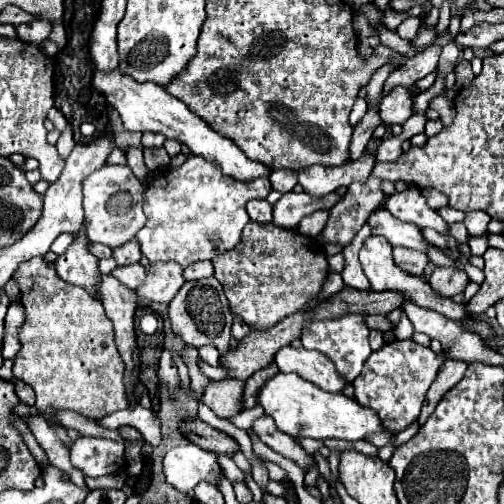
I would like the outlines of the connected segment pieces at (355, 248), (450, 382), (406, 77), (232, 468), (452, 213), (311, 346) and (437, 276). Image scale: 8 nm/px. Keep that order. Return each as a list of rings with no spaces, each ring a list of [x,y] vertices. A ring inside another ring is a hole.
[[[365,224],[365,226],[359,230],[359,234],[353,238],[353,242],[351,242],[349,246],[345,246],[345,248],[343,248],[343,256],[345,256],[345,270],[341,272],[341,276],[343,276],[345,286],[349,286],[349,288],[367,290],[367,288],[371,286],[371,284],[369,284],[369,280],[367,280],[367,276],[363,274],[361,264],[359,264],[359,258],[357,258],[359,250],[361,250],[361,244],[363,244],[363,240],[365,240],[367,236],[371,236],[371,226],[369,226],[369,224]]]
[[[447,358],[445,364],[439,368],[437,372],[437,378],[435,382],[431,384],[431,388],[427,390],[427,396],[425,396],[425,402],[423,402],[423,408],[421,408],[421,414],[419,414],[419,424],[423,424],[435,410],[435,406],[439,404],[439,400],[443,398],[445,392],[449,392],[465,374],[465,362],[459,362],[459,360],[451,360]]]
[[[433,44],[431,48],[415,54],[413,58],[407,58],[403,66],[399,66],[395,72],[391,72],[391,76],[387,78],[387,92],[397,86],[397,84],[403,84],[403,86],[413,86],[415,80],[435,72],[435,66],[437,66],[437,60],[439,60],[439,54],[441,54],[441,46],[439,44]]]
[[[217,454],[217,456],[219,456],[219,462],[223,464],[223,472],[225,472],[225,476],[231,480],[231,484],[245,482],[245,474],[237,468],[237,464],[235,464],[229,456],[225,456],[225,454]]]
[[[451,206],[439,208],[437,212],[439,212],[439,216],[441,216],[447,224],[453,224],[453,222],[465,222],[465,212],[455,210],[455,208],[451,208]]]
[[[347,314],[347,316],[335,318],[335,320],[307,324],[301,334],[301,342],[303,342],[303,348],[307,348],[307,350],[319,350],[319,352],[327,354],[335,362],[339,374],[345,376],[349,382],[353,382],[361,374],[361,368],[371,354],[367,336],[369,336],[369,330],[363,324],[363,316],[361,314]]]
[[[435,268],[429,278],[433,292],[443,298],[453,298],[455,294],[461,294],[469,282],[469,276],[457,268]]]

